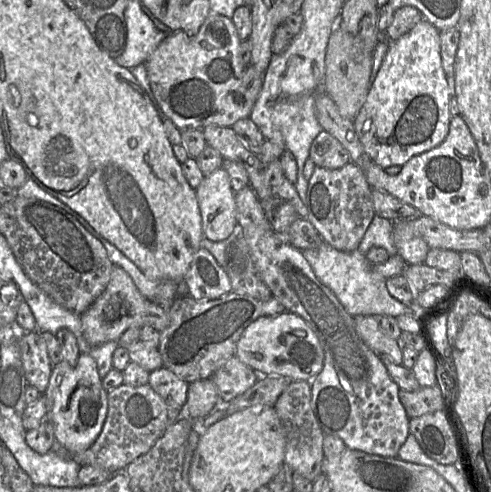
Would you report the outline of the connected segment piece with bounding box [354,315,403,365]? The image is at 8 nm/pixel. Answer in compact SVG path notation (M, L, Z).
M355 316L354 324L358 336L373 352L388 356L394 364L403 364L402 344L382 331L376 316Z

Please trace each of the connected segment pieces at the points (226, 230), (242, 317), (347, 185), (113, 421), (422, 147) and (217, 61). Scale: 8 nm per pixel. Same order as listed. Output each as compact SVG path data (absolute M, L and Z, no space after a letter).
M220 167L204 176L195 192L203 237L218 242L230 240L239 233L235 192L224 168Z
M230 291L214 300L177 296L168 311L170 323L160 332L158 345L163 367L172 371L181 380L192 383L210 379L219 368L235 356L237 343L251 322L259 317L281 314L286 309L273 296L262 301Z
M353 162L338 169L315 166L308 180L306 200L307 220L325 243L333 248L350 252L357 250L367 228L375 216L372 187L363 171Z
M122 384L108 392L108 412L100 434L85 451L69 453L56 440L52 450L67 455L81 467L91 465L112 474L123 472L139 456L147 453L166 429L175 423L183 412L167 404L149 385Z
M426 19L409 32L389 41L381 67L370 85L364 104L353 120L359 141L370 159L382 169L403 166L410 158L440 145L449 132L450 96L442 66L440 31Z
M210 12L198 33L187 35L182 30L167 34L148 60L143 63L152 92L163 113L179 131L186 129L203 129L209 125L231 127L236 121L249 117L255 102L244 100L238 103L234 93L239 91L245 67L239 56L241 39L231 18Z

